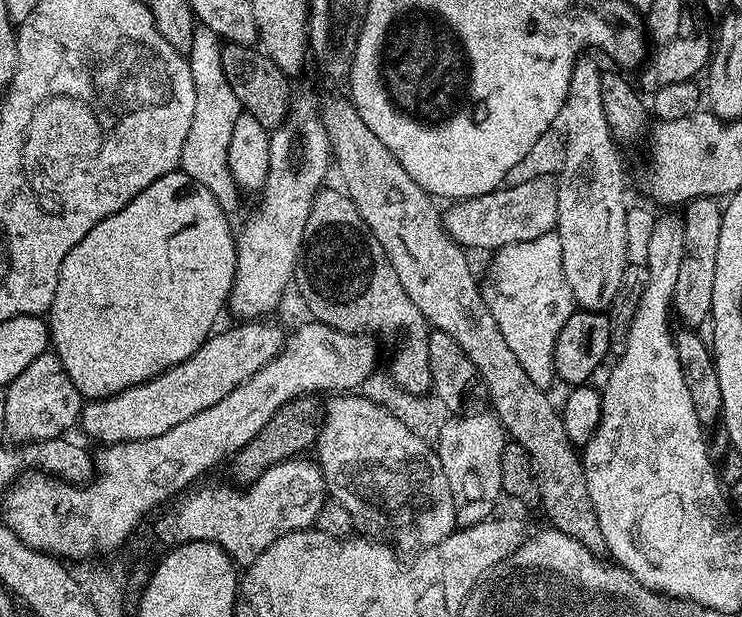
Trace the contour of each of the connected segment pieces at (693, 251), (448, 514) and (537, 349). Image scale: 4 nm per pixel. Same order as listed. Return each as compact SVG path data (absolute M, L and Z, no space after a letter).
M700 196L683 205L684 249L682 266L678 270L678 286L674 286L672 303L676 314L680 314L681 325L700 330L709 323L714 298L714 270L718 270L718 238L722 234L721 205L715 199Z
M336 394L329 400L332 401L324 408L324 422L316 438L314 456L324 475L327 495L335 503L346 506L355 527L359 531L361 528L365 537L383 542L401 553L419 553L456 531L450 482L446 482L442 462L436 457L433 445L408 429L394 413L363 394Z
M556 232L542 234L542 238L530 238L530 242L518 242L499 249L496 256L496 281L492 289L484 292L484 300L494 314L494 322L498 322L498 330L502 330L502 338L506 338L506 346L514 350L514 358L522 362L522 370L526 370L530 382L534 386L547 389L548 383L556 376L554 366L554 346L562 326L574 311L571 287L566 283L563 273L562 242Z

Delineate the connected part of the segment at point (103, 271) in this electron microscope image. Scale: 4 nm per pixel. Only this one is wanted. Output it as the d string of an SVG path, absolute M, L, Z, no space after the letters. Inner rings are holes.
M177 170L158 178L153 184L146 186L146 190L139 192L122 210L98 222L98 226L94 226L94 230L90 230L86 238L82 238L82 242L78 242L78 246L74 246L74 250L66 254L60 267L58 286L46 323L50 329L51 347L81 397L88 400L105 400L107 396L118 394L130 386L138 386L178 366L178 362L186 362L186 358L190 358L190 354L194 354L194 350L198 350L198 346L202 346L208 341L208 337L213 335L217 327L216 319L219 318L220 311L225 311L228 295L232 292L232 283L236 277L236 236L234 228L232 232L231 226L228 225L228 220L229 213L216 201L214 194L206 190L206 186L194 182L194 178Z

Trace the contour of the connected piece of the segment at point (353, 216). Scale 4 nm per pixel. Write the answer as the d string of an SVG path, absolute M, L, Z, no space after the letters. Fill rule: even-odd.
M321 188L310 206L295 287L300 287L300 296L308 303L312 315L309 317L317 324L353 334L401 332L404 345L392 360L390 380L410 395L423 396L432 386L428 365L430 325L418 306L410 302L406 290L402 290L386 250L382 250L366 222L362 222L362 214L358 214L348 193L336 188Z

